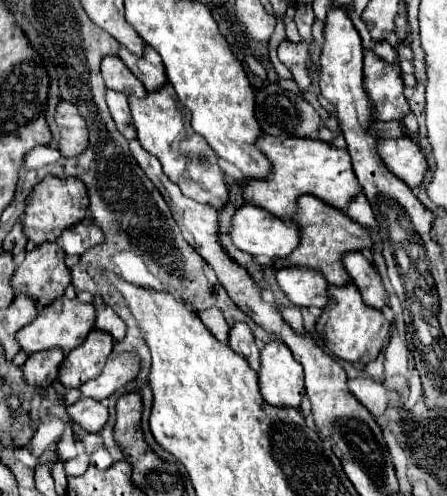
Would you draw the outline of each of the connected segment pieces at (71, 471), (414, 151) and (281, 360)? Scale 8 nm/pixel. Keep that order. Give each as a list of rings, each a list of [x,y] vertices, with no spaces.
[[[79,450],[79,456],[65,462],[65,470],[69,476],[79,476],[89,468],[89,456],[85,450]]]
[[[403,136],[403,138],[391,138],[379,142],[379,156],[385,162],[385,166],[401,178],[409,188],[419,188],[423,182],[423,176],[429,168],[425,154],[419,150],[417,142]]]
[[[269,342],[261,350],[259,386],[265,402],[299,408],[305,396],[303,370],[283,342]]]

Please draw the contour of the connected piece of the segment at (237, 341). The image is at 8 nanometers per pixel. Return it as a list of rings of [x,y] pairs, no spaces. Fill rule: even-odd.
[[[235,322],[229,332],[229,346],[239,356],[245,356],[249,366],[253,370],[259,370],[259,348],[255,344],[255,338],[245,322]]]

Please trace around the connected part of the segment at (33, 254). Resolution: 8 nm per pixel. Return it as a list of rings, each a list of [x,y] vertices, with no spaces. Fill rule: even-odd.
[[[45,242],[31,248],[11,278],[17,294],[29,294],[43,300],[43,304],[59,298],[69,282],[71,272],[65,266],[65,252],[57,242]]]

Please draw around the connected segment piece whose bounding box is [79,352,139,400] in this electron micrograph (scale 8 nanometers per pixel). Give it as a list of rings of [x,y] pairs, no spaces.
[[[115,354],[103,368],[101,376],[97,376],[95,380],[89,380],[87,384],[83,384],[81,396],[83,398],[95,398],[95,400],[105,400],[109,398],[115,390],[119,390],[121,386],[125,386],[127,382],[135,380],[139,374],[139,362],[137,362],[137,354]]]

